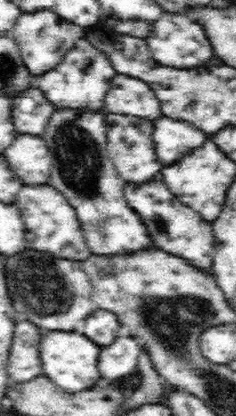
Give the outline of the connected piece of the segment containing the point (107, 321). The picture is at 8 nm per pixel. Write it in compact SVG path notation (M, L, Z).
M96 308L83 323L85 326L83 335L97 344L103 344L101 347L107 347L118 338L118 330L121 325L113 311Z

